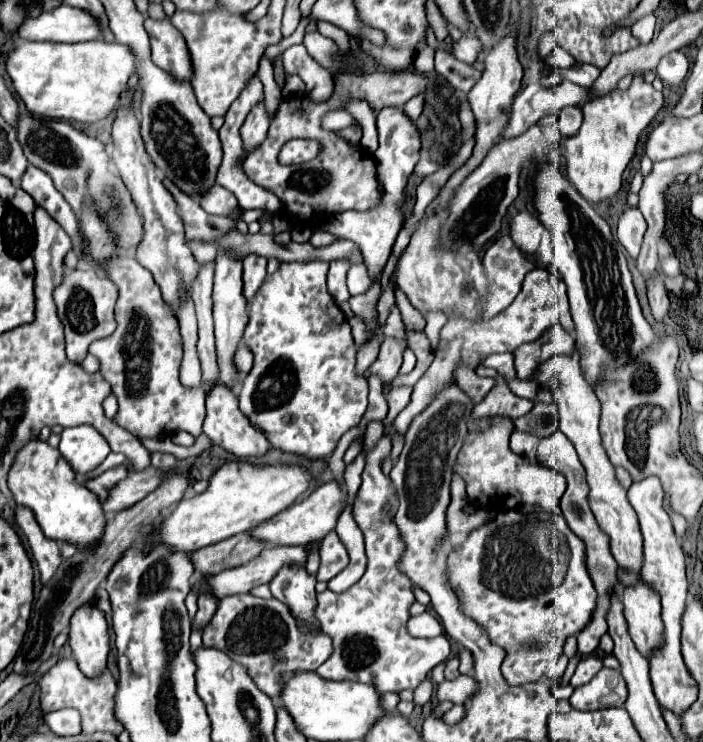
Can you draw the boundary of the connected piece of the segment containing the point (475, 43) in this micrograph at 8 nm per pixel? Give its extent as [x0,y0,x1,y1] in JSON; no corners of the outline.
[451,36,481,64]

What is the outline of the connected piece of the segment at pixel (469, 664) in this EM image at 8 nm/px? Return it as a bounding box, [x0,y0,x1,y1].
[459,648,473,676]

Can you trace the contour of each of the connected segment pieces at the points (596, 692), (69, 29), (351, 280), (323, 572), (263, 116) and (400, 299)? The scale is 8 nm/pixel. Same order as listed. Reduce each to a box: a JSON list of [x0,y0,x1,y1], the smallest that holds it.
[[569,668,627,710],[17,4,103,42],[347,264,375,296],[317,532,349,582],[241,100,271,158],[393,286,425,332]]

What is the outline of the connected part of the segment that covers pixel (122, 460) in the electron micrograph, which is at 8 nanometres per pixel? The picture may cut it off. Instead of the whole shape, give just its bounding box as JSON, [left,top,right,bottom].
[85,454,131,478]

